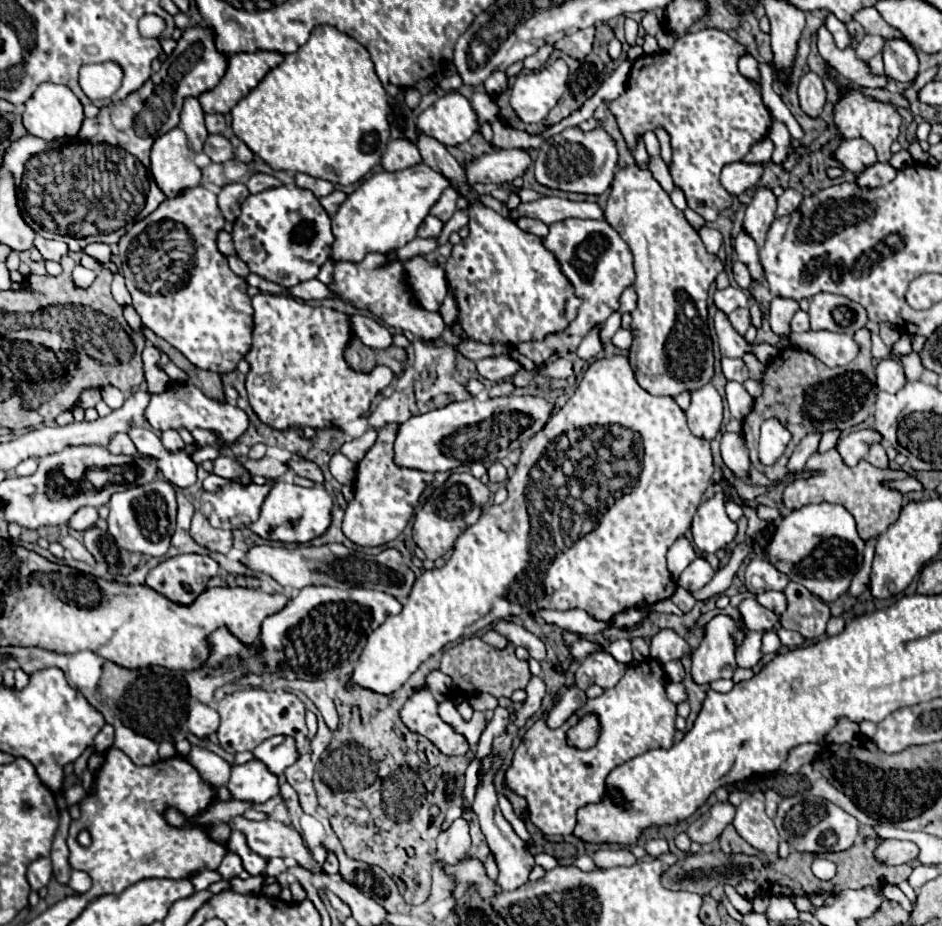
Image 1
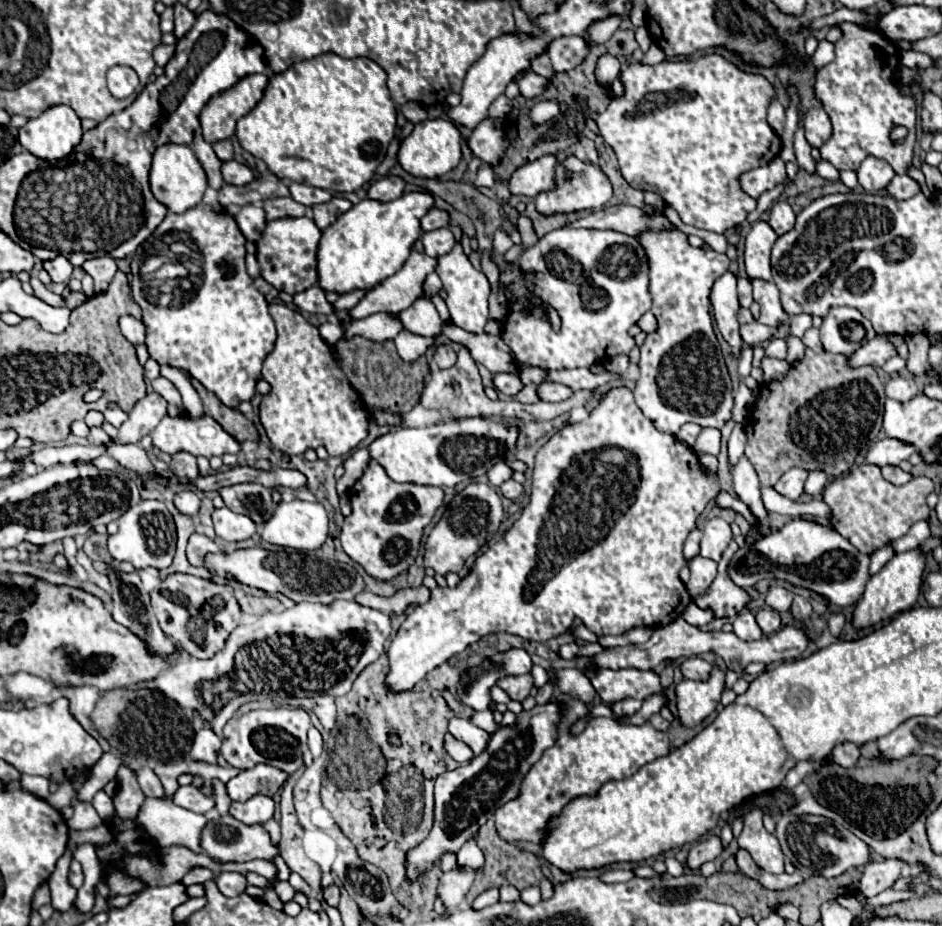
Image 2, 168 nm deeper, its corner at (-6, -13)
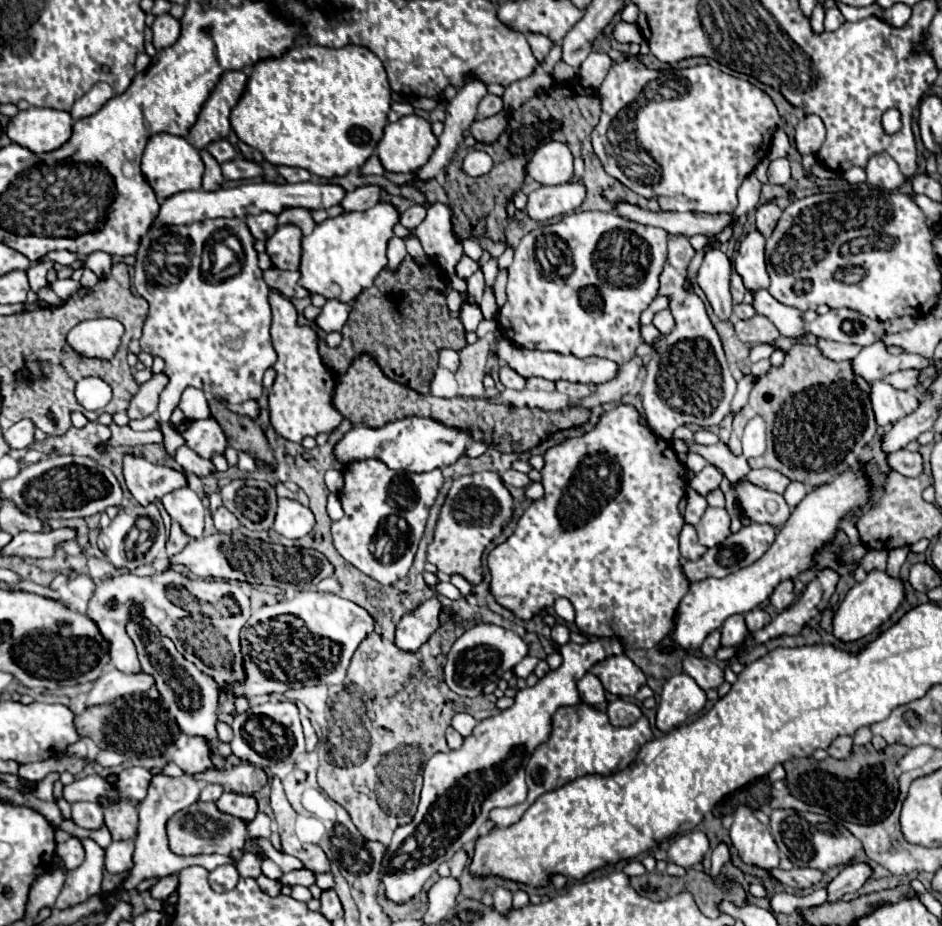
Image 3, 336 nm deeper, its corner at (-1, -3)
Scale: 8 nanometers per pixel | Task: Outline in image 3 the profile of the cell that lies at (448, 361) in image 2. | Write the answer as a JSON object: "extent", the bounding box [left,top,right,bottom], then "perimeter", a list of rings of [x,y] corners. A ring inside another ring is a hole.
{"extent":[440,348,458,372],"perimeter":[[[444,348],[440,352],[440,364],[444,368],[448,368],[450,372],[456,372],[456,368],[458,368],[458,352],[456,350],[450,350],[450,348]]]}

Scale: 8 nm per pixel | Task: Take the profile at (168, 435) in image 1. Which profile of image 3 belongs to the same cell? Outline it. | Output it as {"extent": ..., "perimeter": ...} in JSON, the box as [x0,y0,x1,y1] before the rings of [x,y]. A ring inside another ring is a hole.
{"extent":[174,446,214,476],"perimeter":[[[186,446],[176,450],[174,460],[184,468],[184,472],[190,472],[196,476],[208,476],[214,472],[214,466],[210,460],[200,458],[196,452],[190,452],[190,448],[186,448]]]}

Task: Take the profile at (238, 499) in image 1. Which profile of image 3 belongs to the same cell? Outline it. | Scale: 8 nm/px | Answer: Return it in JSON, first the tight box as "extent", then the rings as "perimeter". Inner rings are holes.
{"extent":[212,506,240,532],"perimeter":[[[220,506],[220,508],[212,514],[212,518],[214,518],[216,530],[220,530],[220,532],[232,532],[232,530],[240,528],[240,520],[238,520],[228,508],[224,508],[224,506]]]}

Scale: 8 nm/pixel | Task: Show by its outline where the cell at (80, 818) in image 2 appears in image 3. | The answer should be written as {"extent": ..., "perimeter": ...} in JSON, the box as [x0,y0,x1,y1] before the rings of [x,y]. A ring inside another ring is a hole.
{"extent":[72,802,102,828],"perimeter":[[[74,802],[72,820],[82,828],[100,828],[102,826],[102,808],[94,802]]]}

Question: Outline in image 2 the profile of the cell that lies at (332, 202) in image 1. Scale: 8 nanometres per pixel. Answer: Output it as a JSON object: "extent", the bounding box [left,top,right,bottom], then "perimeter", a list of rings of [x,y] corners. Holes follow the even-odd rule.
{"extent":[311,198,351,230],"perimeter":[[[331,198],[325,204],[315,204],[311,206],[313,210],[313,220],[317,224],[319,230],[327,228],[329,224],[333,224],[341,214],[345,214],[351,208],[351,202],[347,198]]]}

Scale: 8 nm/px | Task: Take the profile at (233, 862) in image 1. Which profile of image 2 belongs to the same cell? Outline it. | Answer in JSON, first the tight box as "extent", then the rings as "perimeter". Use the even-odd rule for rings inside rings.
{"extent":[215,872,247,896],"perimeter":[[[225,872],[225,874],[217,876],[215,882],[217,882],[217,888],[223,896],[239,896],[247,888],[247,880],[239,872]]]}

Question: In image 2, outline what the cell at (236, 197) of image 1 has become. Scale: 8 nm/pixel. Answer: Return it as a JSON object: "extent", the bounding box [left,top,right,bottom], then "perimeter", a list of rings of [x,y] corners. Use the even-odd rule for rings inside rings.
{"extent":[235,206,265,242],"perimeter":[[[241,206],[239,212],[235,214],[235,220],[237,220],[237,226],[239,230],[245,234],[245,238],[249,242],[257,242],[261,238],[261,232],[265,230],[265,210],[259,208],[259,206]]]}

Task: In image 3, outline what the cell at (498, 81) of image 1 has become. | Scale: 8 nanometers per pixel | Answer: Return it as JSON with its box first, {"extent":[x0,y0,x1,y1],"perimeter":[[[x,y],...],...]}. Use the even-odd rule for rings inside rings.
{"extent":[478,94,504,120],"perimeter":[[[486,94],[482,100],[480,100],[480,104],[478,104],[478,120],[482,120],[482,118],[488,118],[488,116],[492,116],[492,114],[498,114],[498,112],[502,112],[502,106],[504,106],[504,102],[502,102],[502,98],[500,96],[494,96],[494,94]]]}

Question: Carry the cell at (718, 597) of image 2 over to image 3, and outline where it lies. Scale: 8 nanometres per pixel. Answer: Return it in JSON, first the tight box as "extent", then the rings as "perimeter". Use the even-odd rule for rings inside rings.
{"extent":[674,470,868,650],"perimeter":[[[846,470],[830,484],[818,486],[806,494],[806,498],[792,510],[786,524],[776,534],[774,544],[768,552],[754,562],[754,566],[742,568],[726,578],[706,578],[692,582],[686,596],[680,600],[674,642],[682,650],[696,650],[702,646],[704,638],[722,626],[722,622],[732,614],[746,614],[760,606],[776,588],[780,580],[796,578],[800,572],[812,566],[812,554],[826,542],[830,542],[838,530],[838,520],[868,502],[868,480],[864,472]]]}

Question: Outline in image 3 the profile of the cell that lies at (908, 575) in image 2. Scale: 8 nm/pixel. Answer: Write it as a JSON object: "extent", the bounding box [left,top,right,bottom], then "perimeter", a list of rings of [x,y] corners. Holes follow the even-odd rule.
{"extent":[834,570,904,642],"perimeter":[[[870,570],[866,580],[850,588],[850,592],[844,596],[838,612],[834,614],[834,636],[852,642],[858,638],[864,638],[872,634],[880,624],[884,624],[890,614],[900,606],[904,600],[904,580],[900,576],[890,576],[886,570]]]}

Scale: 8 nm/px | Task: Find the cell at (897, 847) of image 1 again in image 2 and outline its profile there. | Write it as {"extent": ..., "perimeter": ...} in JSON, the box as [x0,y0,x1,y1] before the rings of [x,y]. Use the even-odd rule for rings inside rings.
{"extent":[859,860,905,896],"perimeter":[[[879,860],[879,862],[867,862],[863,868],[863,876],[859,880],[859,894],[863,896],[875,896],[895,884],[895,880],[901,876],[905,862],[899,860]]]}

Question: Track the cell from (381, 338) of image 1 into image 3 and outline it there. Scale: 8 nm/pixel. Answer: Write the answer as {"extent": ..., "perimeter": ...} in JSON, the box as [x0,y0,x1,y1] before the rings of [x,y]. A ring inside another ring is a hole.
{"extent":[264,268,310,298],"perimeter":[[[268,268],[264,272],[264,280],[270,288],[278,290],[286,298],[306,298],[310,292],[300,286],[300,272],[284,272],[278,268]]]}

